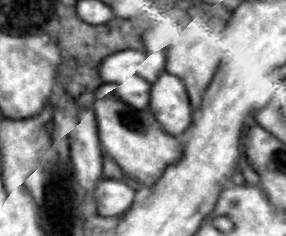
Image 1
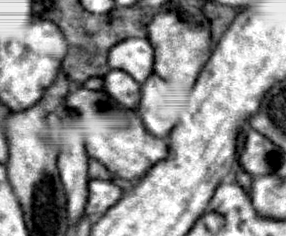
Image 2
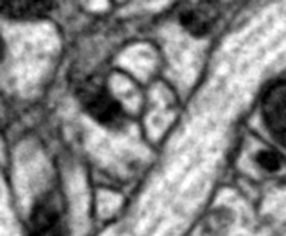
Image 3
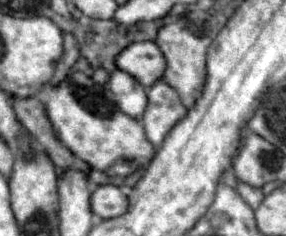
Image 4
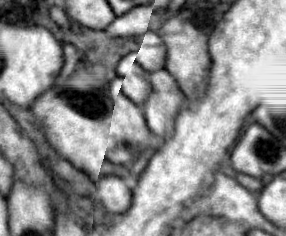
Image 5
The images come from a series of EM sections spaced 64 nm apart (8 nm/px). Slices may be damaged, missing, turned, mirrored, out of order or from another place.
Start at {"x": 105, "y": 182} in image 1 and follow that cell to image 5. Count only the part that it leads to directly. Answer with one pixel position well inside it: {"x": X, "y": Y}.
{"x": 117, "y": 197}

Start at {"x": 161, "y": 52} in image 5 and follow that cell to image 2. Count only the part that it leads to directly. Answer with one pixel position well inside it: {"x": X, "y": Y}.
{"x": 137, "y": 56}

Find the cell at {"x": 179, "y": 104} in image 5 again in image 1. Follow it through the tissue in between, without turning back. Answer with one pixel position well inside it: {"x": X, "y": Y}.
{"x": 169, "y": 102}

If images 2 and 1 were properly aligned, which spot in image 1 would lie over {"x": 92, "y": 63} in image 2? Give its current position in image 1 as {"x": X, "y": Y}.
{"x": 88, "y": 74}

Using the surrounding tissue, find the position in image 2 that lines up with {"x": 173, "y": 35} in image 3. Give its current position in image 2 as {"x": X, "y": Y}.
{"x": 170, "y": 33}

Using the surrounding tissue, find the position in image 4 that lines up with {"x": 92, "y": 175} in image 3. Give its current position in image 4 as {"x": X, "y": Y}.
{"x": 91, "y": 173}

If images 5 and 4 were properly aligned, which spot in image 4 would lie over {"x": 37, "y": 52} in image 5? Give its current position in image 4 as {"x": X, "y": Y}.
{"x": 38, "y": 39}

